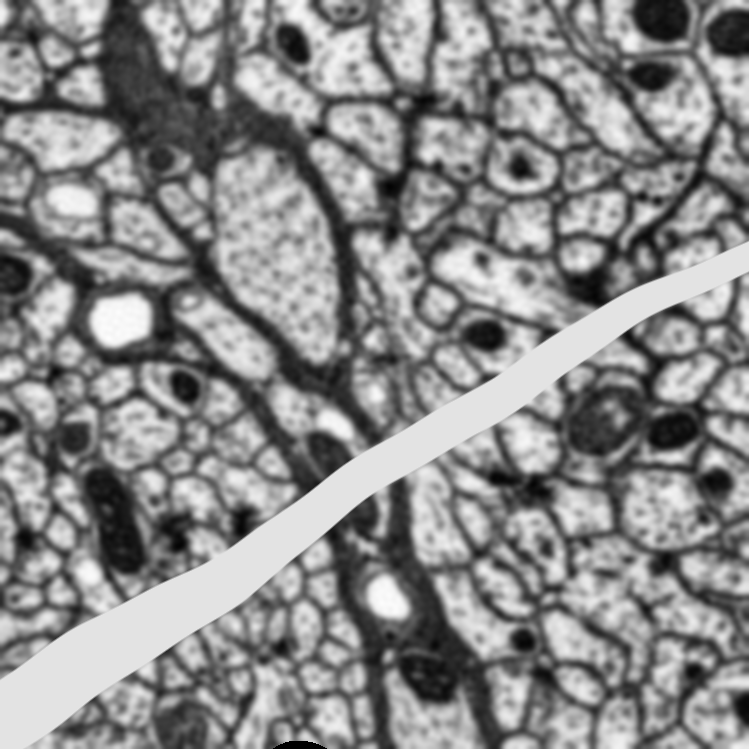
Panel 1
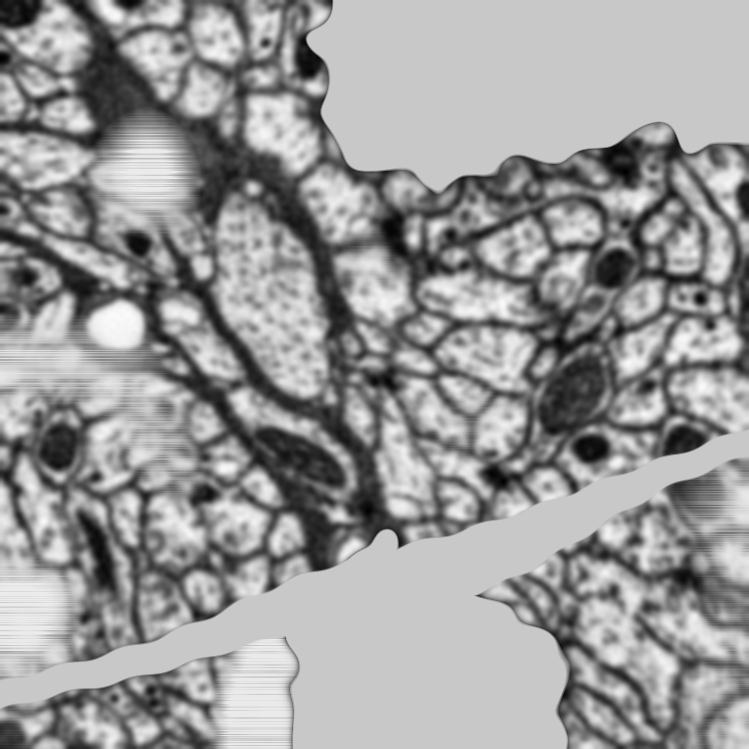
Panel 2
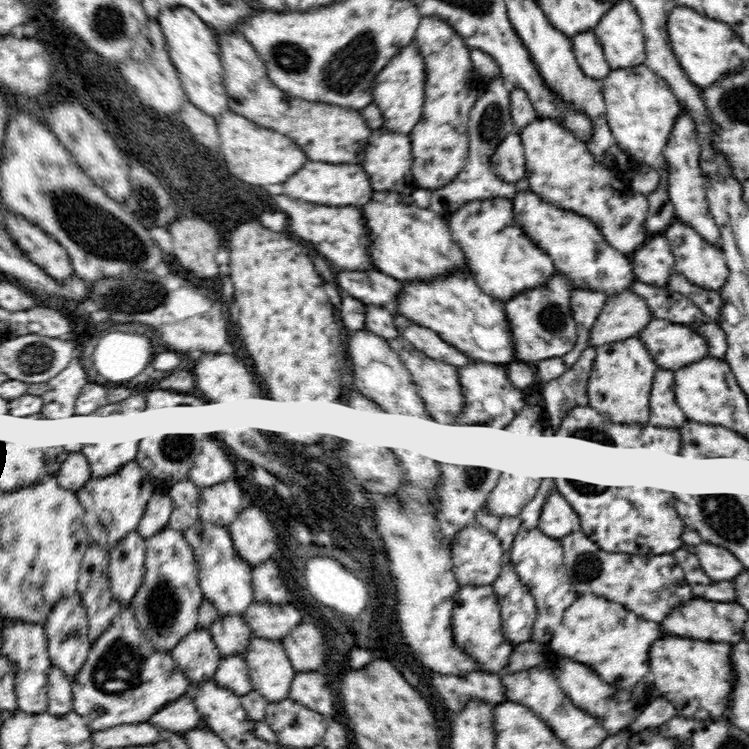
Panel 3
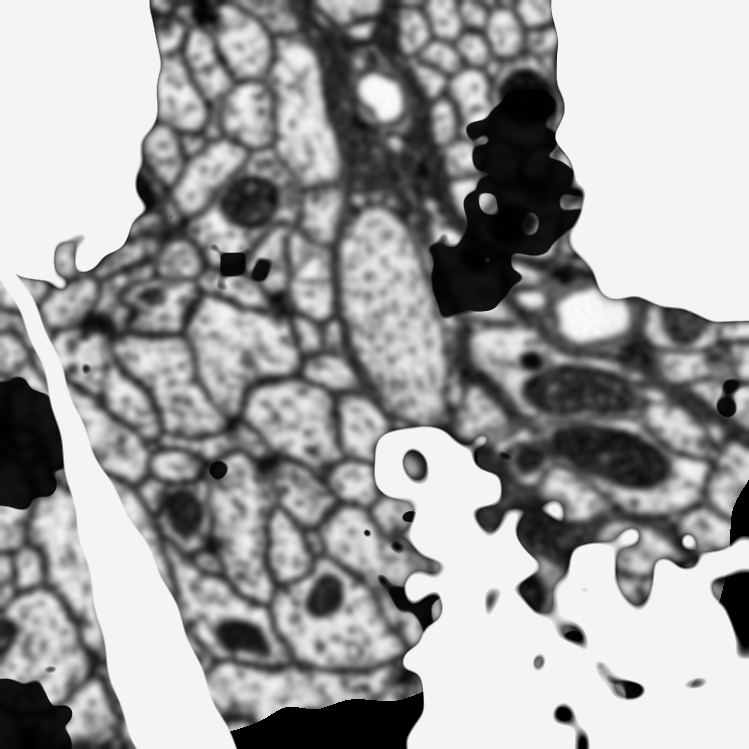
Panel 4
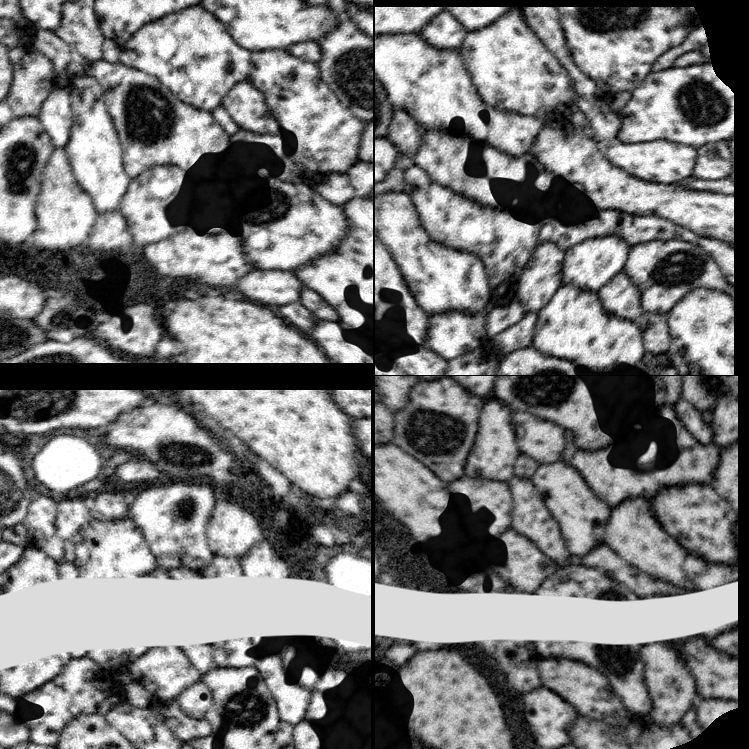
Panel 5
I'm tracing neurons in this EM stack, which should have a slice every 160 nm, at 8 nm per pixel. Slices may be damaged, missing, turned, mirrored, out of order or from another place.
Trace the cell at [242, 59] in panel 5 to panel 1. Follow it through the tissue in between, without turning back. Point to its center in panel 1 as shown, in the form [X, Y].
[338, 61]

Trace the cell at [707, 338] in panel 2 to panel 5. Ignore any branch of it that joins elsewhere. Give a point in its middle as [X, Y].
[597, 263]

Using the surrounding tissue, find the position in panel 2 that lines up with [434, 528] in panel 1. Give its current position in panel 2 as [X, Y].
[417, 502]

